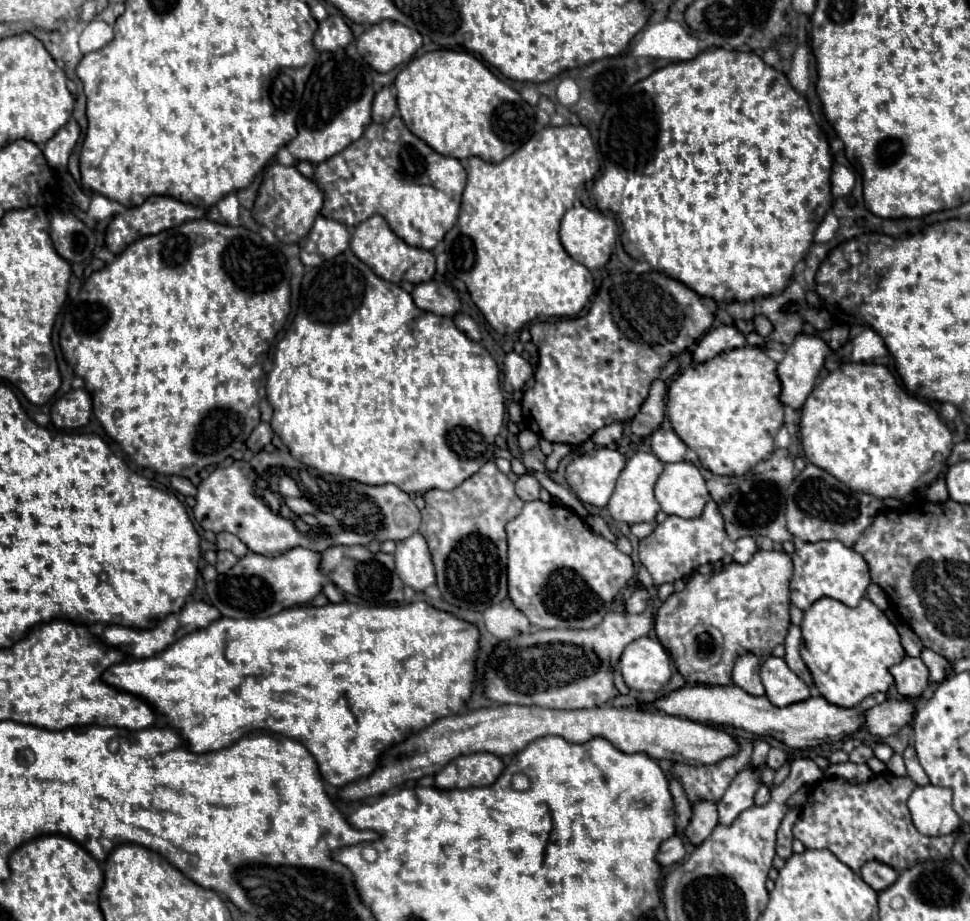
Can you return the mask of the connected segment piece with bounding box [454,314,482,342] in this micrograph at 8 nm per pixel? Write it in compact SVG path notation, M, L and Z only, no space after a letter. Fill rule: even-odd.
M458 314L458 316L454 316L454 322L456 322L456 326L458 326L470 340L474 340L474 342L480 342L480 340L482 340L478 324L476 324L468 314Z

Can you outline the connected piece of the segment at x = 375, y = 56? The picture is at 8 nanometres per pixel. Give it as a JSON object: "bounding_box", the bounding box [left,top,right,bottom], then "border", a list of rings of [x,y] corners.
{"bounding_box":[358,20,422,72],"border":[[[394,20],[372,24],[358,38],[358,52],[376,72],[390,72],[406,64],[422,46],[422,36]]]}

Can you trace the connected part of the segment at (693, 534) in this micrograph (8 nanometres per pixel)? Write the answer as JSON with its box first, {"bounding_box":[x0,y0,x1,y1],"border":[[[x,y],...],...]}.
{"bounding_box":[640,500,726,586],"border":[[[710,500],[702,512],[702,516],[684,520],[678,516],[668,516],[662,524],[656,524],[650,536],[640,538],[640,562],[646,566],[646,570],[652,574],[652,580],[656,586],[664,582],[674,582],[688,574],[690,570],[702,566],[702,564],[714,564],[724,558],[722,540],[726,538],[722,514],[718,510],[718,504]]]}

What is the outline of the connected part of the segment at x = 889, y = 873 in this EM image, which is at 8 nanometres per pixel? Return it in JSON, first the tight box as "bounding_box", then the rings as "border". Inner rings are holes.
{"bounding_box":[860,860,898,892],"border":[[[870,860],[860,868],[860,876],[864,878],[864,882],[868,882],[876,892],[888,888],[896,878],[898,872],[892,866],[886,866],[880,860]]]}

